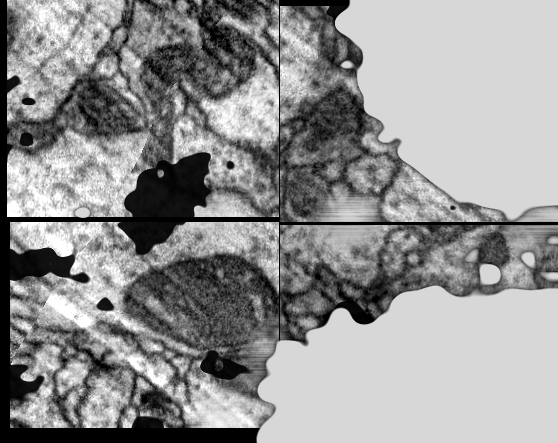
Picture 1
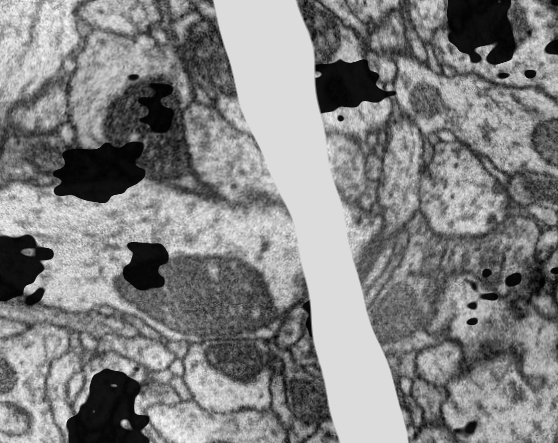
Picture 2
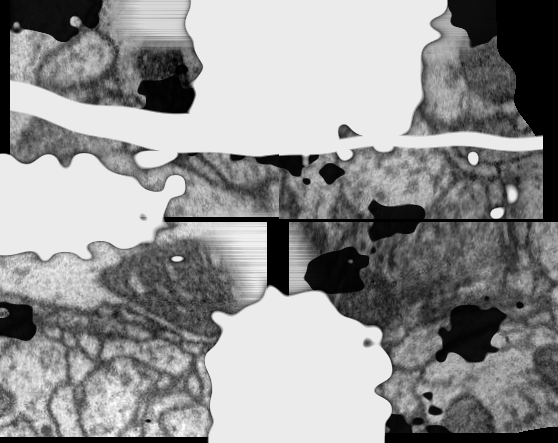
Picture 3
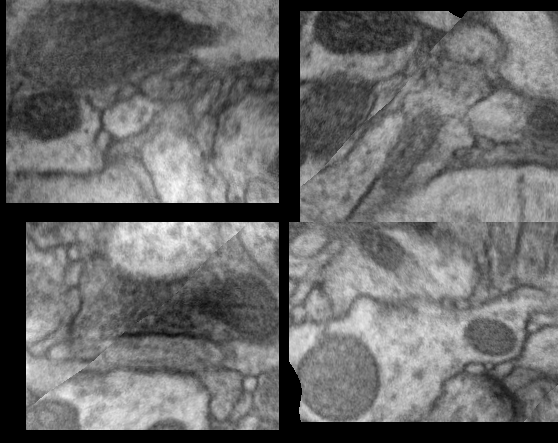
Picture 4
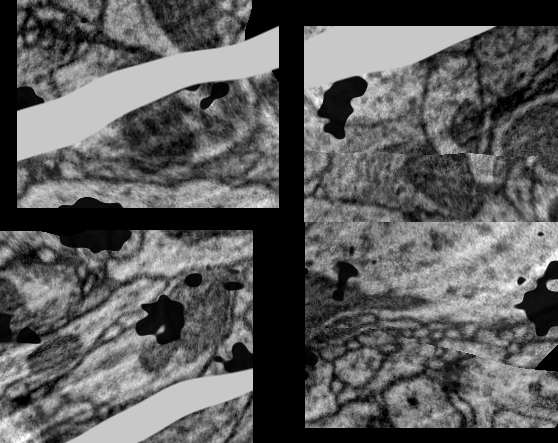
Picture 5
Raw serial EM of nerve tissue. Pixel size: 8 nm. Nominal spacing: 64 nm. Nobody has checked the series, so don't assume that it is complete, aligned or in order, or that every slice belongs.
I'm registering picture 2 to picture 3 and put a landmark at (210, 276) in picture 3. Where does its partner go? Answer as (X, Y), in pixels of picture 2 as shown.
(200, 283)

